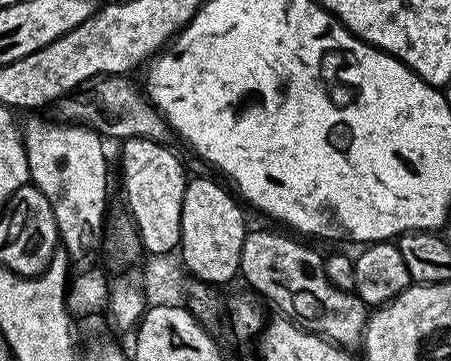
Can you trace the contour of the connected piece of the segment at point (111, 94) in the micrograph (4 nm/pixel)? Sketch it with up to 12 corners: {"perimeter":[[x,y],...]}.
{"perimeter":[[133,77],[65,94],[57,117],[103,139],[169,143],[172,131]]}

